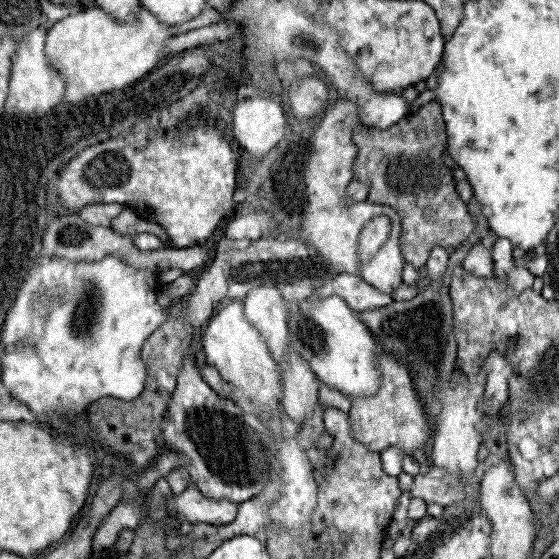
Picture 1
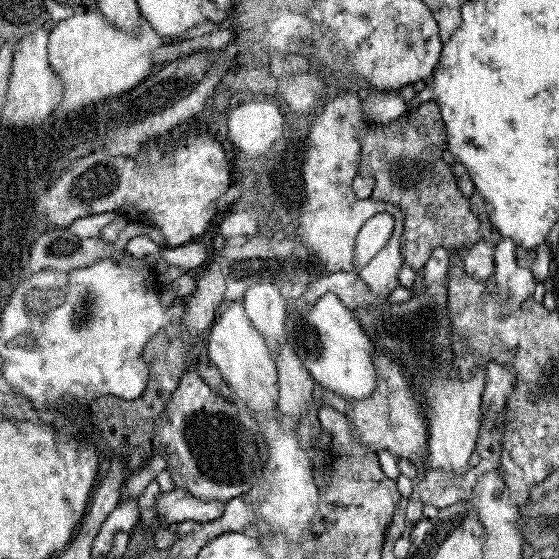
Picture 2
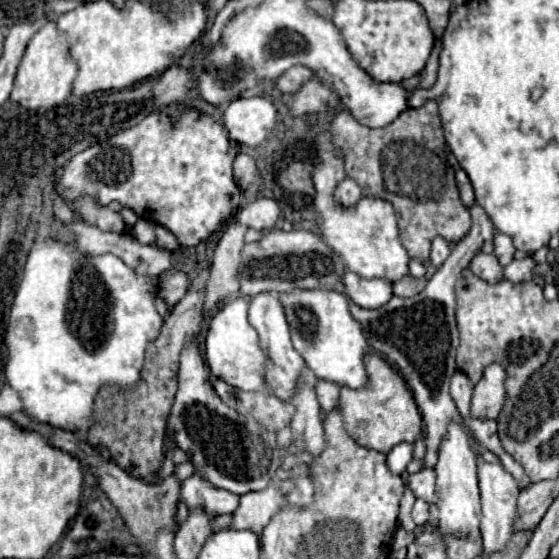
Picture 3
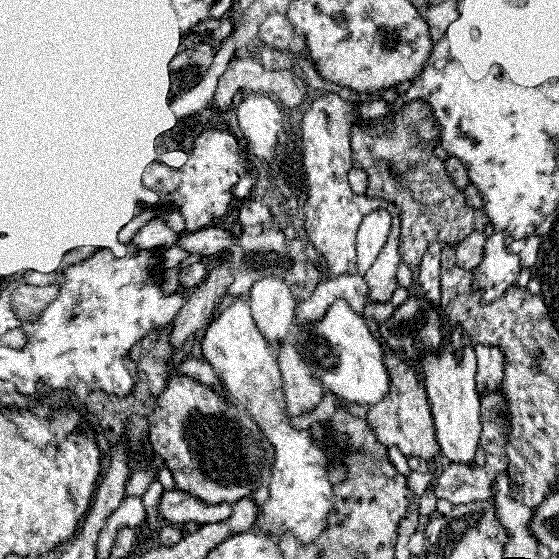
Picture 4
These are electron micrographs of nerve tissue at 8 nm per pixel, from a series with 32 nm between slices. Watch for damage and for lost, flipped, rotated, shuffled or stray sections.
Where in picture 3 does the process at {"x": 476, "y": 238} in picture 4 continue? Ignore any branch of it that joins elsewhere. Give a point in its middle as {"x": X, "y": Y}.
{"x": 487, "y": 267}

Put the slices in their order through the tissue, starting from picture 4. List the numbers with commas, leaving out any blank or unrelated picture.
4, 2, 1, 3

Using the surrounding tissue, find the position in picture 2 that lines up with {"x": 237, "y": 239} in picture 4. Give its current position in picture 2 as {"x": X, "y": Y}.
{"x": 219, "y": 251}

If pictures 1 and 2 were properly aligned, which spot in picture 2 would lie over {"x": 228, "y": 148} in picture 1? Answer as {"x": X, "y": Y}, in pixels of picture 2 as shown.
{"x": 221, "y": 148}

